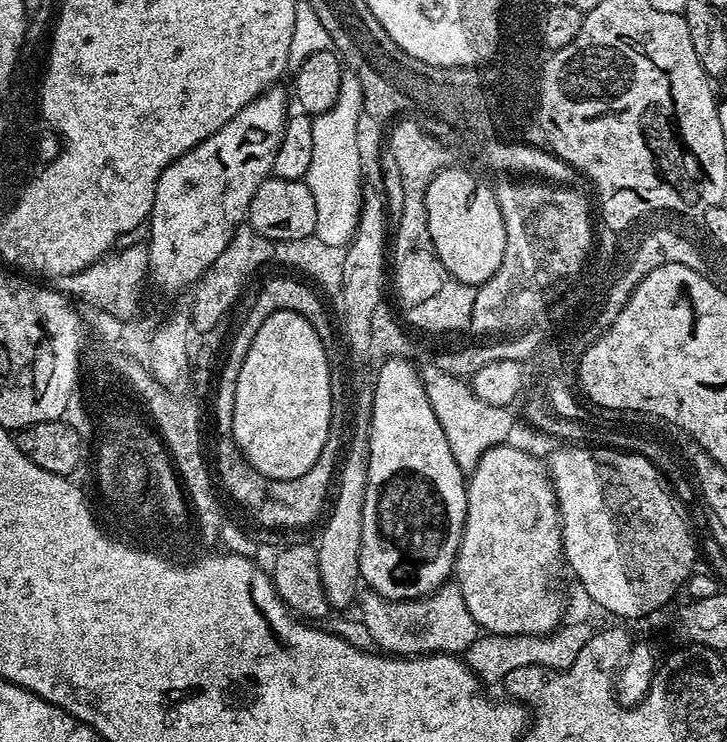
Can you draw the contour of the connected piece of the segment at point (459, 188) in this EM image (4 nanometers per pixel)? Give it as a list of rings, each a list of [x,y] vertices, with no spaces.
[[[443,168],[437,173],[426,190],[426,214],[430,222],[430,238],[442,266],[446,266],[446,270],[450,270],[450,274],[454,274],[454,278],[458,278],[463,284],[479,286],[486,284],[498,270],[498,266],[502,266],[502,258],[506,254],[506,221],[502,218],[495,191],[491,187],[479,188],[466,168]]]

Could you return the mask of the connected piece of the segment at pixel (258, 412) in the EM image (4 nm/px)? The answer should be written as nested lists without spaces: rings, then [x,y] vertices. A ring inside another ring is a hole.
[[[275,312],[260,327],[260,336],[250,342],[250,350],[242,362],[237,382],[237,394],[234,395],[233,426],[231,437],[240,452],[266,478],[289,480],[298,478],[318,462],[322,446],[331,422],[331,374],[328,366],[329,349],[320,341],[314,326],[297,312]]]

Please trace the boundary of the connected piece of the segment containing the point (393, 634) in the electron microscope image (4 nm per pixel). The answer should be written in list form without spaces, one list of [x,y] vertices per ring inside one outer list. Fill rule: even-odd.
[[[449,582],[417,600],[387,600],[376,592],[359,593],[358,619],[370,630],[373,645],[381,653],[393,656],[426,656],[429,654],[463,654],[475,642],[478,629],[474,614],[466,610],[462,590]]]

